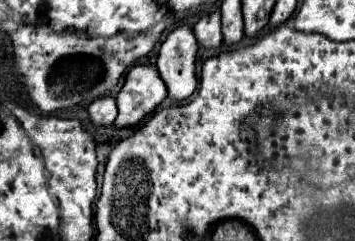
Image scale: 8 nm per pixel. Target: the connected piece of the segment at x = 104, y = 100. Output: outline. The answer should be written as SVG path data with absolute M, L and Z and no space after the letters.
M99 97L89 105L89 117L95 125L111 125L117 117L117 101L115 97Z

